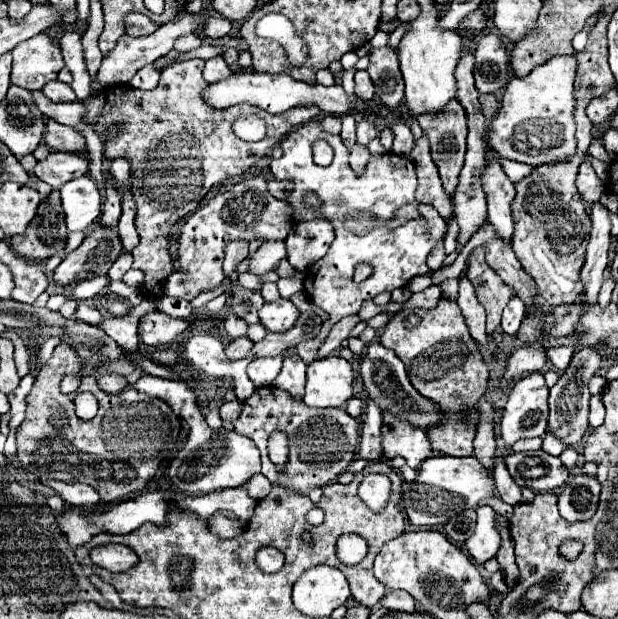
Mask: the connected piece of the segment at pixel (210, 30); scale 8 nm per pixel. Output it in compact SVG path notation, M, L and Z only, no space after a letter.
M217 16L217 18L209 18L205 20L205 36L209 38L221 38L221 36L227 36L229 30L231 30L231 20L223 18L223 16Z

